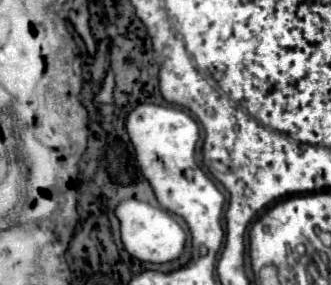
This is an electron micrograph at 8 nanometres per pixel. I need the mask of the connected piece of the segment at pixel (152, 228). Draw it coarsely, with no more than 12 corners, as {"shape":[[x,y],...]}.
{"shape":[[122,201],[122,243],[134,259],[168,263],[186,233],[168,211]]}

